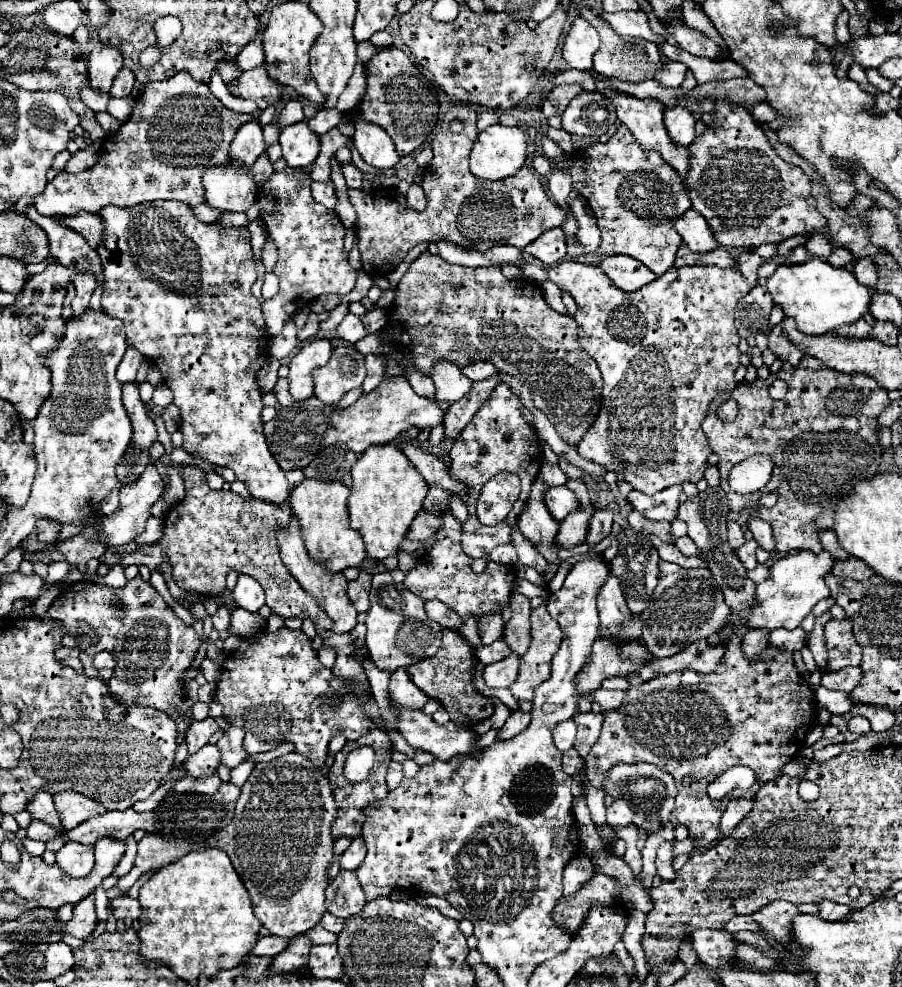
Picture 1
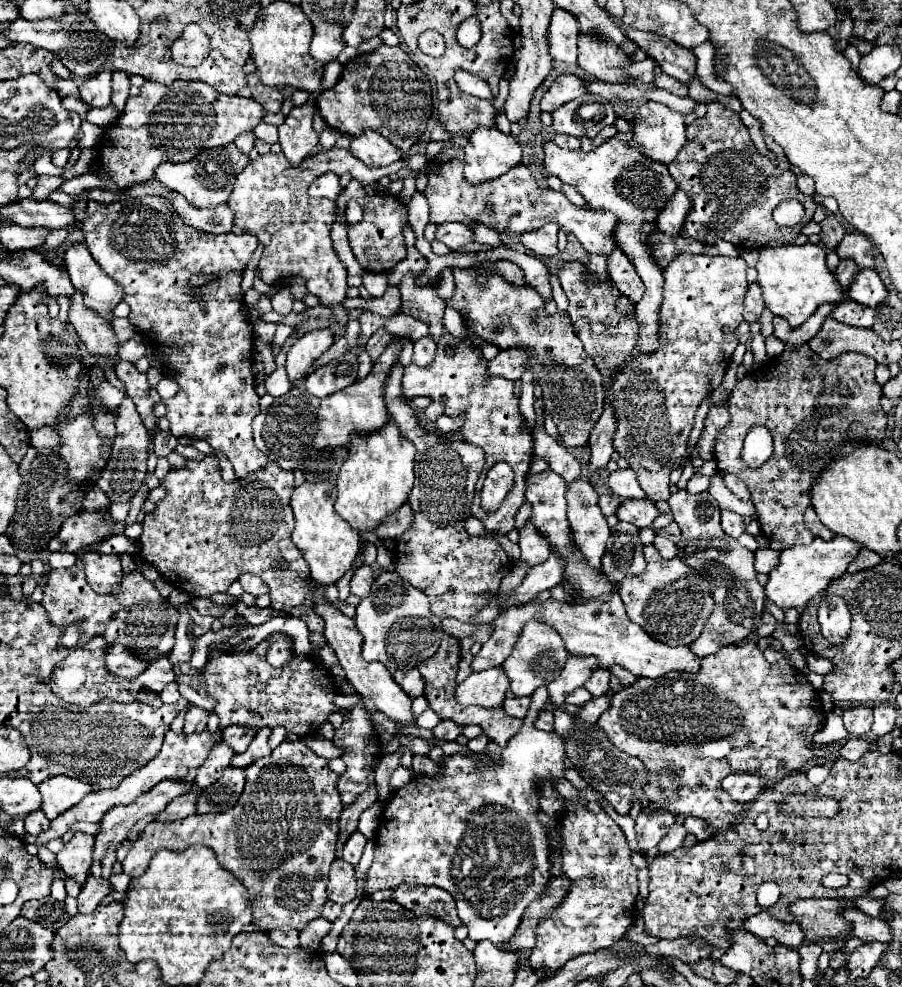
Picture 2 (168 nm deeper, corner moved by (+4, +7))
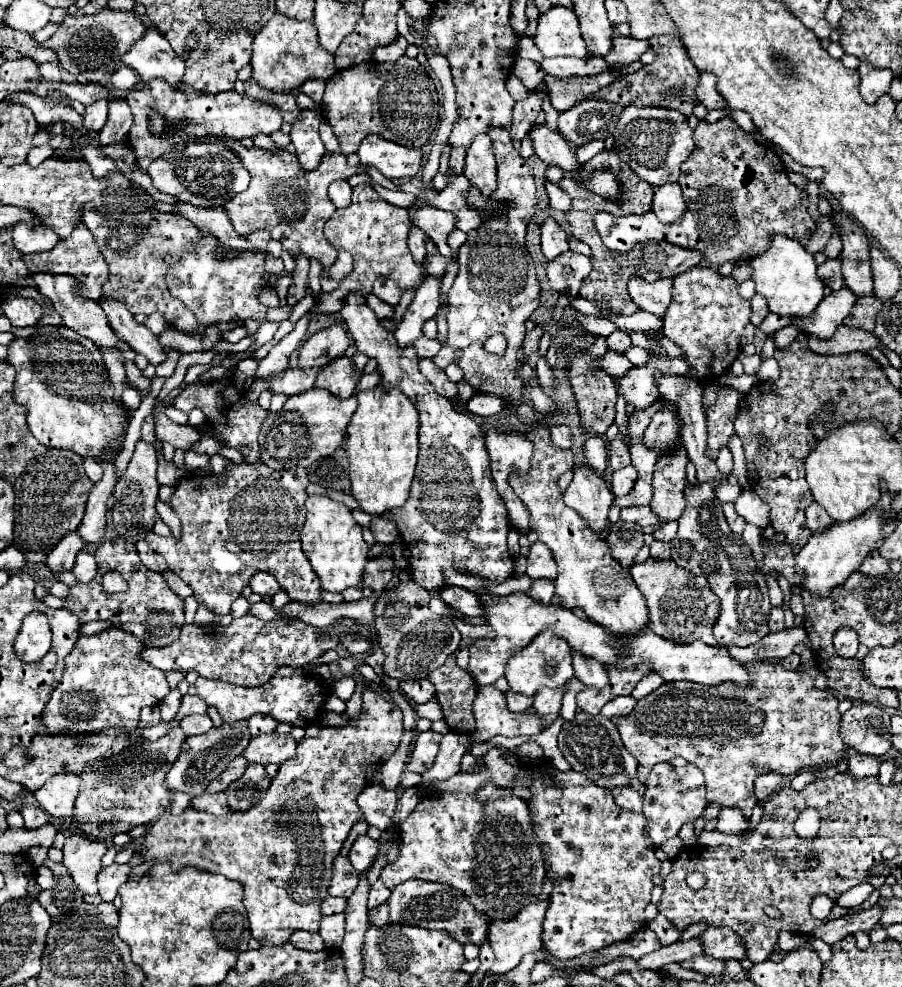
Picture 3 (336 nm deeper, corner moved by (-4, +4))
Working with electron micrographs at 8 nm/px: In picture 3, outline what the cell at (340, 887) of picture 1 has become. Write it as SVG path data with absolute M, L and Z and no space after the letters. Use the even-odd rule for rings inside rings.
M337 856L333 862L333 876L331 876L331 884L329 884L329 894L349 898L353 894L353 890L357 888L357 882L359 882L359 874L351 866L349 858Z

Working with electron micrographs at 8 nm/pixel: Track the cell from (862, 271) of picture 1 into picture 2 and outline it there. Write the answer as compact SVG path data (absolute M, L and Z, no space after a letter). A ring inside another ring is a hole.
M853 259L841 261L841 263L837 265L837 269L835 269L837 279L839 279L839 283L841 283L843 289L849 289L849 285L853 283L853 279L855 279L855 275L857 275L859 271L861 271L861 269L857 269L857 263L853 263Z

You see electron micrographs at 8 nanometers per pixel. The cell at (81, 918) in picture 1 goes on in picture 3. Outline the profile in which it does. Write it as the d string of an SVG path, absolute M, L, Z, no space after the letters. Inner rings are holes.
M111 864L107 868L103 868L99 872L99 896L103 900L113 900L117 896L117 890L123 882L127 882L131 874L131 866L129 864Z

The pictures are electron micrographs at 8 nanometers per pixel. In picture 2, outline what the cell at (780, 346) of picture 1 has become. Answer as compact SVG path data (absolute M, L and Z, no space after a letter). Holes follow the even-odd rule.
M825 305L821 307L817 313L813 313L801 327L789 327L789 323L785 323L785 319L773 319L773 335L777 339L781 339L787 347L797 347L807 343L811 337L817 335L817 331L821 329L821 323L825 321L825 317L831 313L833 305Z

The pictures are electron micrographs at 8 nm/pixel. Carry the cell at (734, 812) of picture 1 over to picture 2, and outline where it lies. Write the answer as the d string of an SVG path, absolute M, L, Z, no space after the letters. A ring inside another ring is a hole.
M729 775L723 779L723 789L737 803L751 803L763 791L763 787L767 787L765 779L755 775Z

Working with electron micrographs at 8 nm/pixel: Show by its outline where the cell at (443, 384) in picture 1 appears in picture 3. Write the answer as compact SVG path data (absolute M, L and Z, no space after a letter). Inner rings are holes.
M425 336L417 338L413 342L413 346L415 346L419 358L433 358L441 350L441 344L437 340L431 340L431 338L425 338Z

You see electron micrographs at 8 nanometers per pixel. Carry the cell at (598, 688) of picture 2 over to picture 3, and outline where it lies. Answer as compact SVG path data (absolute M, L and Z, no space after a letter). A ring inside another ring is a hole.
M573 654L573 666L575 666L575 676L585 686L601 688L609 682L605 668L599 662L593 662L593 658L585 658L583 654Z

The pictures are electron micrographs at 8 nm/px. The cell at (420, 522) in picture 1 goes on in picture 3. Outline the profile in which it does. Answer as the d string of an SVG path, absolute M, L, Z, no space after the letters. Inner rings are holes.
M373 518L371 520L371 532L373 532L373 538L377 544L393 544L399 536L397 532L397 526L393 520L387 520L387 518Z

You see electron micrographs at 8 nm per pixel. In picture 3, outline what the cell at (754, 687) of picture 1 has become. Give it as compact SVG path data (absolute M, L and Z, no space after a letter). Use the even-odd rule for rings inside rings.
M753 662L747 664L747 670L753 678L753 686L701 686L695 682L665 682L659 690L641 698L631 714L611 718L617 726L621 740L629 754L637 760L637 776L647 776L657 762L681 756L687 762L695 764L705 774L707 800L719 802L721 806L739 808L745 818L751 816L755 806L753 782L757 776L767 772L779 772L783 776L799 774L803 770L839 764L845 758L847 746L839 736L841 714L837 710L837 696L831 690L819 690L813 686L813 680L807 672L799 674L797 670L785 670L777 662Z

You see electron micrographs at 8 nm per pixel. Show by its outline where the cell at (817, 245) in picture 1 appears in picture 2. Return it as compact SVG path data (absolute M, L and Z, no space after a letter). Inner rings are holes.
M829 215L829 217L823 219L819 237L821 237L821 243L823 243L827 249L835 249L835 247L839 245L839 241L843 239L843 235L845 235L845 229L843 229L843 225L839 223L837 217L831 217L831 215Z

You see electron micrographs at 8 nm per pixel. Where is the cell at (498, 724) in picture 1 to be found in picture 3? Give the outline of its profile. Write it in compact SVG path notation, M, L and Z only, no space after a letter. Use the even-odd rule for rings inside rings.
M491 748L483 756L483 770L479 774L463 774L435 784L439 792L477 792L481 786L493 782L499 788L511 788L513 780L523 780L523 784L533 792L527 802L531 810L531 826L537 834L537 844L543 852L543 862L547 870L547 878L553 882L553 890L549 896L549 908L543 922L543 948L557 958L575 958L585 952L601 950L611 946L613 942L627 940L635 930L645 926L643 910L651 900L653 878L659 876L661 860L655 856L655 846L645 836L647 822L643 814L627 812L619 808L613 800L609 788L601 788L585 778L581 772L567 770L559 772L551 766L549 760L537 762L537 766L529 764L509 764L497 748Z

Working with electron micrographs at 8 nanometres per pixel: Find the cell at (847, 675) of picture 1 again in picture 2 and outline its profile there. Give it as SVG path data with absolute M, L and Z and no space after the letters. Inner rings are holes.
M809 653L809 655L807 655L807 667L809 667L809 671L813 671L813 673L829 675L829 673L833 673L835 663L833 663L831 659L825 659L825 657L819 657L819 655Z

